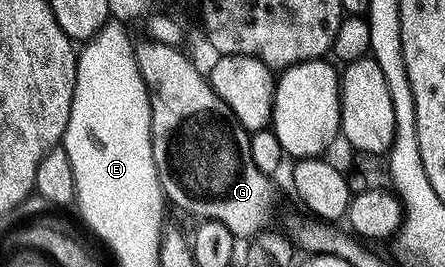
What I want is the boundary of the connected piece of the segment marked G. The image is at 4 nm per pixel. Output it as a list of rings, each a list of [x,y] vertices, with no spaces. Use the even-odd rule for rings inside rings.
[[[143,38],[135,42],[135,61],[140,77],[150,98],[150,136],[152,157],[156,161],[156,173],[160,177],[162,194],[171,204],[182,211],[195,215],[195,220],[211,219],[228,225],[235,237],[249,237],[271,226],[270,214],[274,211],[274,187],[271,176],[256,169],[250,148],[251,132],[239,125],[234,114],[220,101],[210,87],[209,78],[198,72],[197,67],[186,57],[184,50],[156,40]]]

